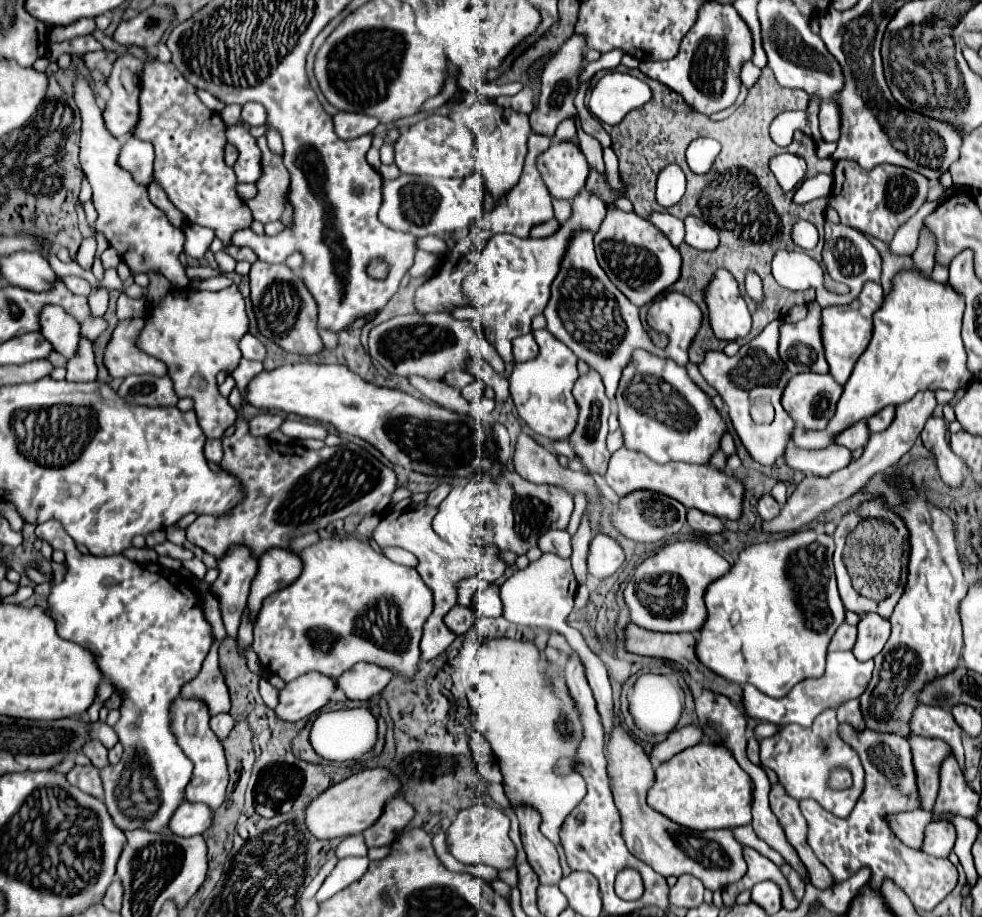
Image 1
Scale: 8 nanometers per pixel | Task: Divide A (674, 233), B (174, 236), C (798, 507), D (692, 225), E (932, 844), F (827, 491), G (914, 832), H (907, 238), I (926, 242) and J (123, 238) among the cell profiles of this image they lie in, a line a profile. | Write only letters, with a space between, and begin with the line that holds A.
A
B J
C F
D
E
G
H
I

